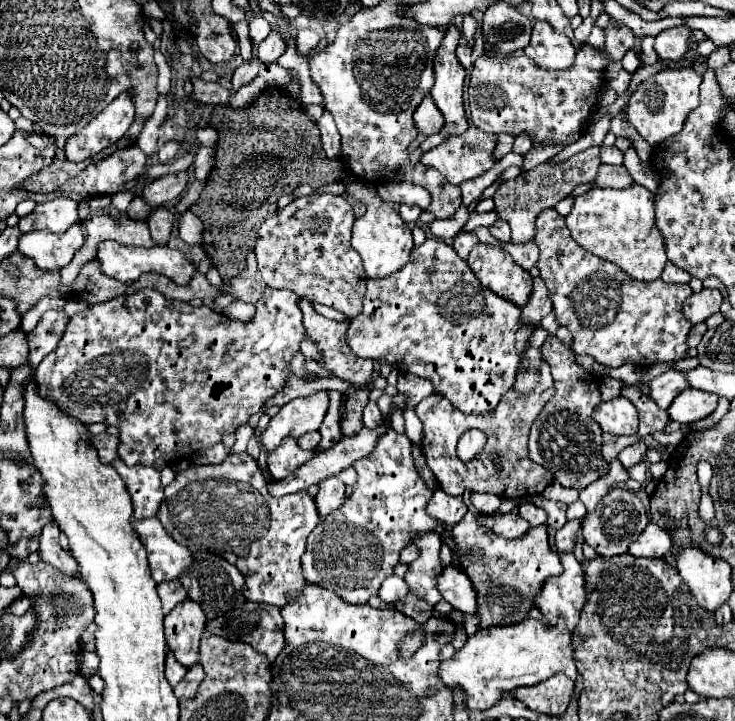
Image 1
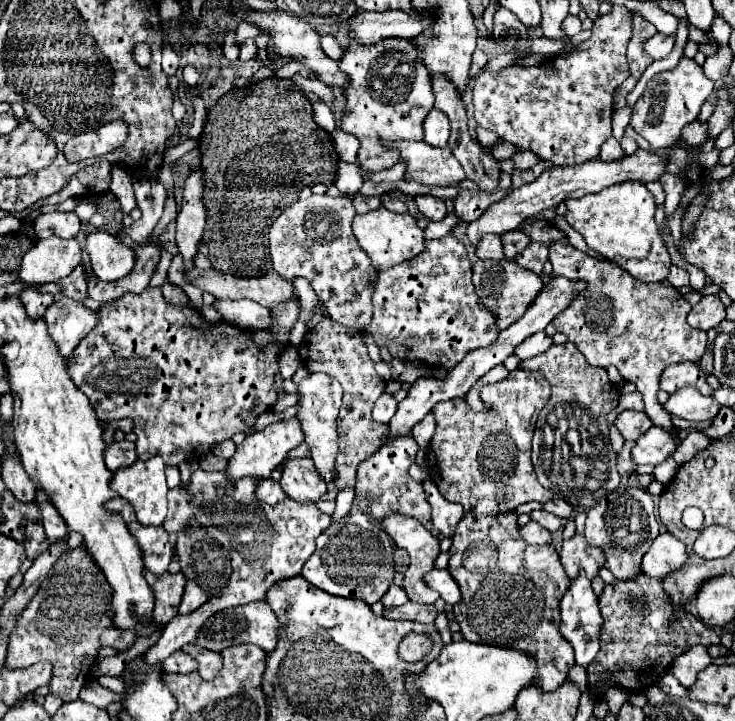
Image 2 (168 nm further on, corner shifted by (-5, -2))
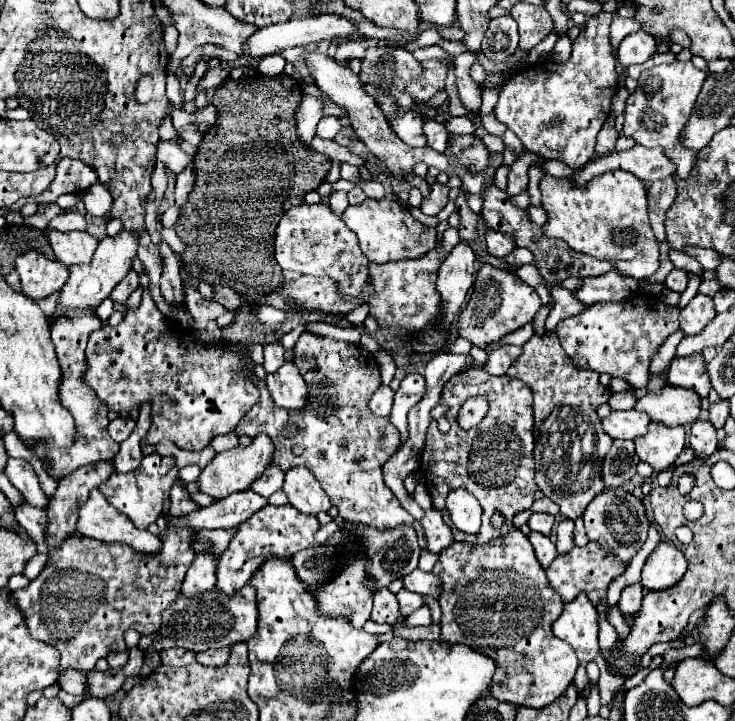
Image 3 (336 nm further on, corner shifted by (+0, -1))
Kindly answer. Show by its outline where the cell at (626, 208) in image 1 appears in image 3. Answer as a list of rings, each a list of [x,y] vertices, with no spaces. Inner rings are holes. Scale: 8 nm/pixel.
[[[611,172],[593,178],[591,184],[577,188],[569,178],[543,176],[543,208],[549,216],[543,232],[551,238],[565,240],[573,250],[611,262],[621,274],[645,280],[659,268],[659,242],[647,216],[647,188],[629,172]]]

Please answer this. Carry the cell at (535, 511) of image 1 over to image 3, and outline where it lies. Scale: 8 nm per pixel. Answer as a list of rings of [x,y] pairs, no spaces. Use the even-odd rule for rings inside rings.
[[[533,512],[531,518],[529,518],[529,528],[549,536],[551,528],[553,528],[553,522],[555,522],[555,518],[551,514],[537,514],[537,512]]]

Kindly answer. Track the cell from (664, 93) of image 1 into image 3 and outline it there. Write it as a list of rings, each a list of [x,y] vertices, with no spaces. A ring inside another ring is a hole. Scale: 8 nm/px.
[[[675,60],[671,64],[659,64],[653,66],[651,70],[645,70],[637,80],[637,90],[627,98],[623,134],[645,148],[663,146],[665,154],[675,162],[678,178],[689,178],[697,161],[695,152],[679,144],[679,132],[685,126],[687,118],[691,116],[703,82],[705,74],[697,70],[691,62]]]

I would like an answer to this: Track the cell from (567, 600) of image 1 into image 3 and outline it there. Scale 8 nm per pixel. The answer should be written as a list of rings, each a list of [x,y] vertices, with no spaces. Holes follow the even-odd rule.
[[[579,594],[563,606],[561,616],[553,622],[553,634],[575,650],[579,664],[583,666],[597,656],[599,618],[587,594]]]

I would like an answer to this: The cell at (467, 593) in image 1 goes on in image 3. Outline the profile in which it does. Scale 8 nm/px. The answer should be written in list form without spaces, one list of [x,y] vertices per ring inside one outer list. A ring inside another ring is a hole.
[[[415,568],[411,574],[407,574],[403,578],[403,584],[407,590],[423,594],[423,596],[439,598],[439,594],[441,594],[441,580],[433,572],[423,572],[419,568]]]

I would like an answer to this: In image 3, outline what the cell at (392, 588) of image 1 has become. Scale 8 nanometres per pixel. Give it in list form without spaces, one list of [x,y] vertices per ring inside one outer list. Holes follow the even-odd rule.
[[[379,588],[375,592],[375,606],[371,612],[371,620],[393,624],[397,616],[399,616],[399,608],[397,608],[395,594],[389,592],[389,588]]]

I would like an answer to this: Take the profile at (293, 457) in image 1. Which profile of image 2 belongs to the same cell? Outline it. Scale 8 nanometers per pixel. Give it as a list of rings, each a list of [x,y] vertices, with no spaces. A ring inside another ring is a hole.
[[[292,459],[282,467],[280,485],[296,503],[318,503],[326,493],[326,483],[320,479],[312,459]]]

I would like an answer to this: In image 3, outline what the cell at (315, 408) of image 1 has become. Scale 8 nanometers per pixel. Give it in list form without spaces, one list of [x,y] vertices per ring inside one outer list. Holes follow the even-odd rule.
[[[257,434],[253,438],[253,442],[249,446],[237,446],[237,448],[231,448],[231,450],[225,450],[221,454],[217,454],[199,474],[197,478],[197,484],[199,484],[199,490],[209,494],[211,498],[215,500],[221,500],[221,498],[227,498],[229,494],[233,492],[239,492],[239,490],[247,490],[251,488],[251,484],[263,474],[263,470],[269,466],[271,458],[273,458],[273,452],[275,452],[275,446],[273,442],[269,440],[267,434]]]

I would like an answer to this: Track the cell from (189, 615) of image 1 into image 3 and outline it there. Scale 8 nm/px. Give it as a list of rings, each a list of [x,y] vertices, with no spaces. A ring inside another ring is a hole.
[[[207,554],[203,558],[195,558],[185,574],[181,594],[187,598],[195,598],[209,592],[215,586],[215,570],[217,570],[217,562],[211,562]]]

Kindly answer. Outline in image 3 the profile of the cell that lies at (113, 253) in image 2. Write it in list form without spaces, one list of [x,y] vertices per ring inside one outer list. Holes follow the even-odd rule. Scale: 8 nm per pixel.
[[[53,230],[45,232],[55,258],[67,266],[73,264],[89,264],[93,260],[95,254],[95,246],[97,246],[97,238],[91,236],[89,232],[81,230],[81,232],[67,232],[67,234],[57,234]]]

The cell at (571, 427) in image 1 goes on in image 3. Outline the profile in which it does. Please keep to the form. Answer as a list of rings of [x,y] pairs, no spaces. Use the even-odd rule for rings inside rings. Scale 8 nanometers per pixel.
[[[555,334],[531,336],[523,354],[511,364],[507,376],[529,382],[535,396],[535,482],[541,492],[559,504],[565,518],[581,518],[587,504],[605,490],[601,476],[603,458],[613,438],[603,430],[597,408],[605,404],[611,390],[599,382],[599,372],[577,368]]]

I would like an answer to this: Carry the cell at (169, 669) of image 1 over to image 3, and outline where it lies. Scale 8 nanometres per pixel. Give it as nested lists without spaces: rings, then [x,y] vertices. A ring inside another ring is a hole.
[[[171,648],[161,652],[161,662],[165,666],[187,666],[195,662],[195,652],[183,650],[183,648]]]

